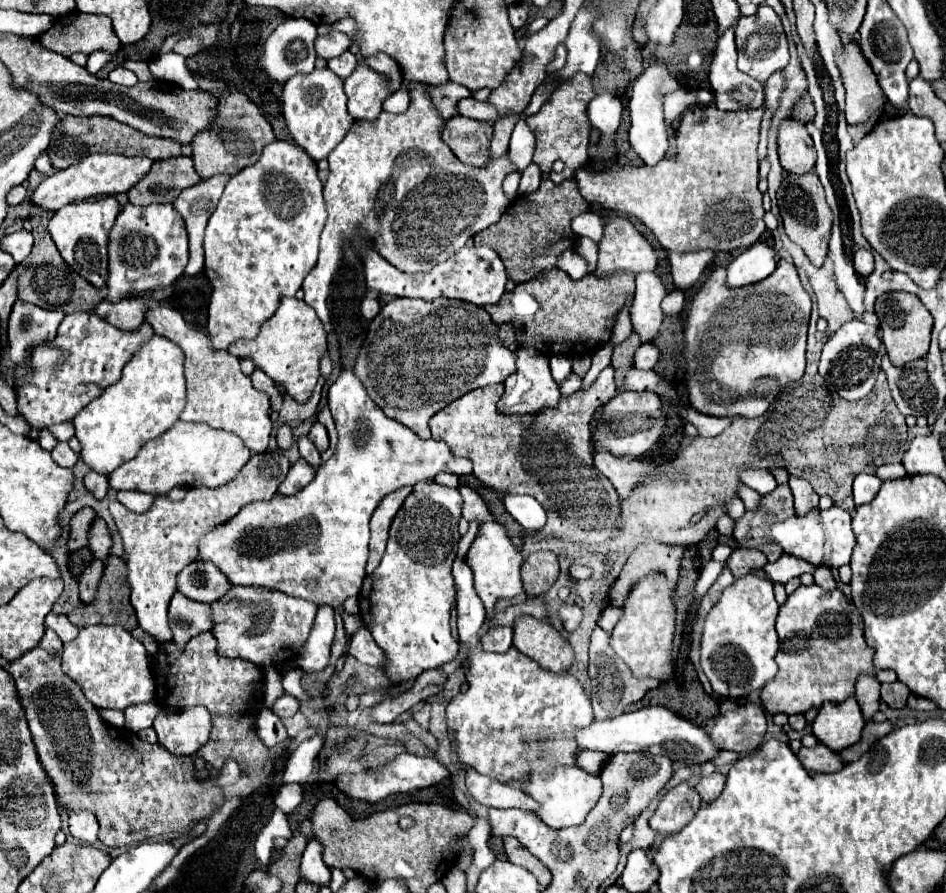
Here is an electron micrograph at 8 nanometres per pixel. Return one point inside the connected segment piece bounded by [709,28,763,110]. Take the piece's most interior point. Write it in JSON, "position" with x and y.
{"position":[734,90]}

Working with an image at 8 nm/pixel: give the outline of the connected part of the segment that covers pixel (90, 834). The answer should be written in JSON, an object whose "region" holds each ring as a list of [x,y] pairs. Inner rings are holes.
{"region":[[[89,810],[69,812],[69,832],[81,842],[93,844],[97,840],[97,832],[99,832],[99,824],[97,824],[95,814],[91,814]]]}

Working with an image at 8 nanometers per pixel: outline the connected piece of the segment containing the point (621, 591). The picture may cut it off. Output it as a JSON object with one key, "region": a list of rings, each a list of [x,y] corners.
{"region":[[[643,544],[627,560],[625,568],[619,574],[619,580],[613,584],[609,598],[613,606],[623,606],[631,588],[635,588],[643,578],[657,572],[663,574],[671,584],[677,582],[679,564],[683,558],[685,546],[665,546],[665,544]]]}

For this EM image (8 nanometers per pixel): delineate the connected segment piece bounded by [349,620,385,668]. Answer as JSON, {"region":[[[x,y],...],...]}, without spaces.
{"region":[[[363,620],[359,622],[359,628],[353,634],[353,638],[351,638],[349,654],[355,656],[359,662],[369,664],[369,666],[377,666],[377,668],[383,668],[383,662],[385,662],[383,650],[375,644],[369,628],[363,626]]]}

